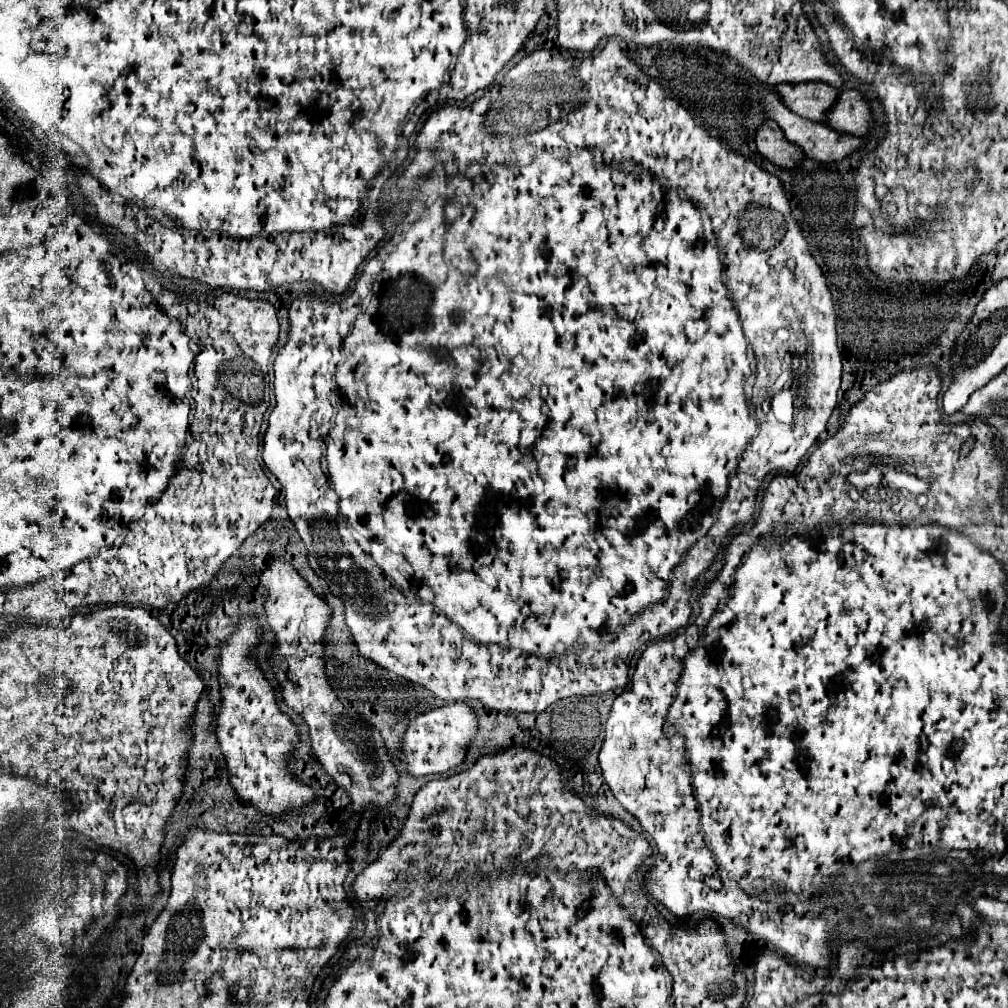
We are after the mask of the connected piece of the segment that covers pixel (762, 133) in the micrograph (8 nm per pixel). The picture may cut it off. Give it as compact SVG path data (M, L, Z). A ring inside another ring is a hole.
M766 120L756 128L758 152L780 168L794 168L804 156L798 146L790 144L774 120Z

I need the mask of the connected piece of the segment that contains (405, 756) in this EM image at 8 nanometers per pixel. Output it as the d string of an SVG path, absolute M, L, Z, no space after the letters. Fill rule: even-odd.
M454 702L442 708L428 710L408 722L402 734L402 750L398 760L408 766L408 774L414 778L446 774L448 770L464 762L466 746L470 744L474 732L476 732L476 716L464 702Z

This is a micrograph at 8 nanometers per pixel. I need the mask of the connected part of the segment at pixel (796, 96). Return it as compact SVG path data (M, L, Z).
M804 82L804 84L778 84L774 86L778 96L784 100L784 106L794 114L822 122L826 110L838 98L838 90L824 82Z

